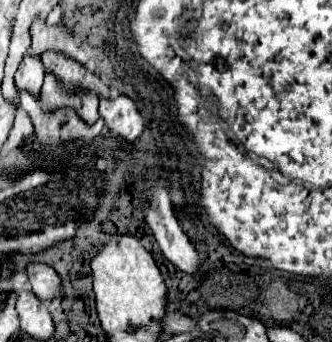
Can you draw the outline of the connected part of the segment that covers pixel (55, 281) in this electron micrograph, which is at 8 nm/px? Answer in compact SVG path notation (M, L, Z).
M31 263L27 267L27 273L29 273L29 283L33 287L33 293L41 301L53 301L65 297L61 277L53 267L43 263Z

